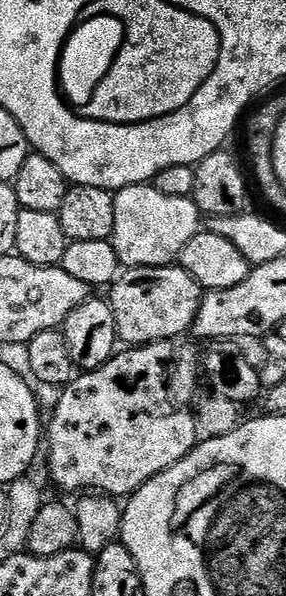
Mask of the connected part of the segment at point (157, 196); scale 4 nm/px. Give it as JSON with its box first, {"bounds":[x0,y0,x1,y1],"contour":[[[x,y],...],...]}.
{"bounds":[112,185,200,268],"contour":[[[153,185],[125,187],[114,195],[116,225],[112,242],[123,268],[169,267],[180,257],[184,245],[200,230],[200,212],[193,198],[167,197]]]}

